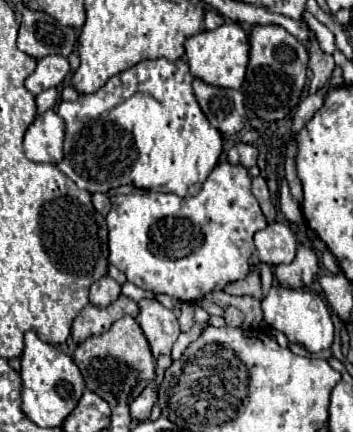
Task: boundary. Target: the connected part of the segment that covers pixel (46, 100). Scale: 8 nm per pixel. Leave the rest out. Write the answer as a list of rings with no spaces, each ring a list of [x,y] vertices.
[[[47,88],[39,96],[35,96],[35,100],[37,100],[37,114],[43,114],[45,110],[55,108],[55,104],[59,100],[59,92],[57,92],[57,88]]]

